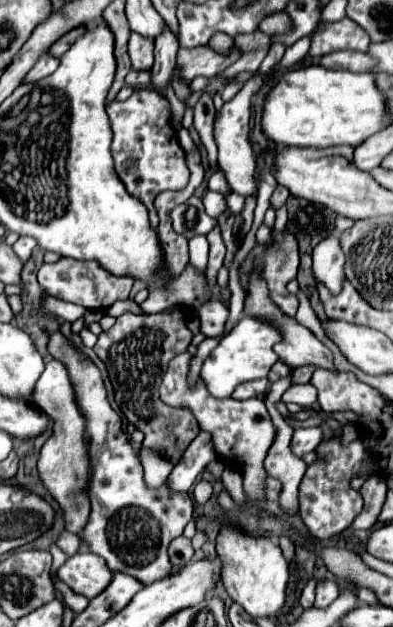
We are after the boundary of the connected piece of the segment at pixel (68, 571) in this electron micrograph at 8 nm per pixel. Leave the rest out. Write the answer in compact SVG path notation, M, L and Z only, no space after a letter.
M78 551L58 569L58 579L74 593L94 599L112 581L112 571L102 557L90 551Z

